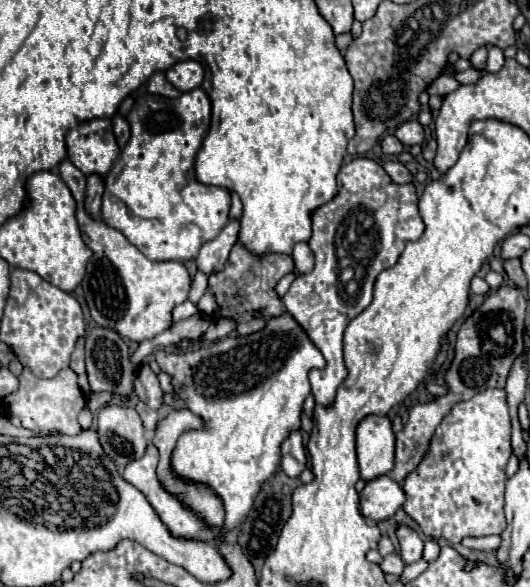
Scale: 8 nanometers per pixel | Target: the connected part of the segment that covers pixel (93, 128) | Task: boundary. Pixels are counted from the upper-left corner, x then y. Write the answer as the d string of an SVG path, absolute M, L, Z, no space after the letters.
M109 118L87 120L67 134L67 156L87 176L93 172L105 176L119 152Z

